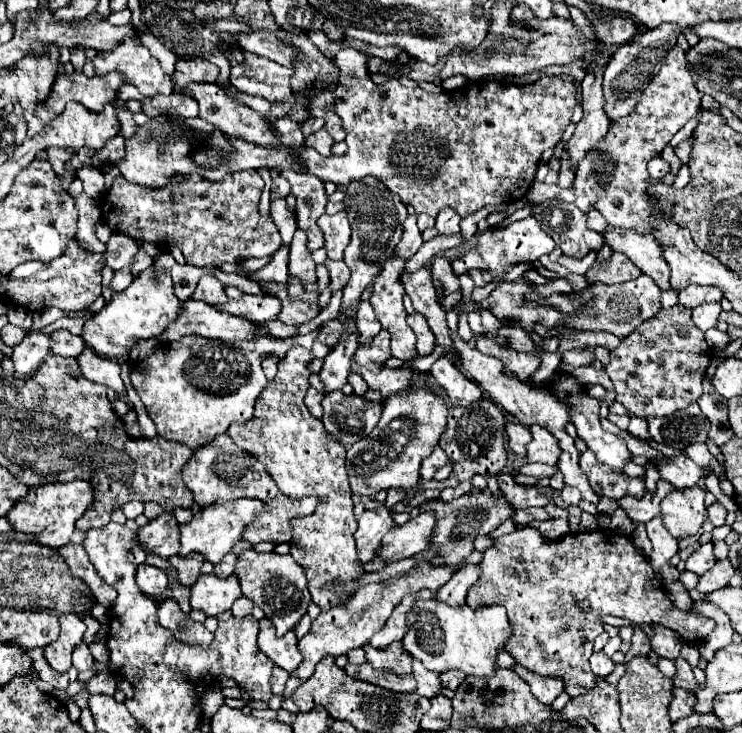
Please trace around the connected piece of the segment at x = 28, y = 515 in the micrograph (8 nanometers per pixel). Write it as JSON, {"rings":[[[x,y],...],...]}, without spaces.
{"rings":[[[73,480],[67,484],[45,484],[37,488],[29,488],[29,496],[19,500],[15,508],[7,514],[7,520],[11,522],[15,532],[33,534],[35,544],[49,546],[49,548],[61,548],[69,544],[71,534],[75,530],[75,520],[83,516],[83,512],[93,502],[93,488],[85,480]]]}

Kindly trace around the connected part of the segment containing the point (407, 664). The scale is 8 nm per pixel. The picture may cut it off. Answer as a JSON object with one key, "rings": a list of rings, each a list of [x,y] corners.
{"rings":[[[393,642],[389,648],[375,652],[373,648],[365,648],[367,652],[367,660],[369,662],[385,662],[385,664],[377,664],[373,668],[383,670],[383,672],[395,672],[395,674],[411,674],[411,656],[407,656],[407,652],[403,652],[399,648],[399,642]]]}

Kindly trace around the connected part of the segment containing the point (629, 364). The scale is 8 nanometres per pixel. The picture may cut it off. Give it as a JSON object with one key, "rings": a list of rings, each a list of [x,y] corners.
{"rings":[[[681,304],[661,308],[651,320],[645,320],[631,336],[611,350],[611,364],[605,368],[609,374],[617,402],[621,402],[633,416],[667,416],[679,408],[697,402],[703,392],[703,376],[709,366],[709,346],[703,332],[693,324],[691,310]]]}

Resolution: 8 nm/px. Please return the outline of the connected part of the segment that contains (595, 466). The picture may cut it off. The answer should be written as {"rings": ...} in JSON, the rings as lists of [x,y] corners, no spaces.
{"rings":[[[587,450],[581,454],[581,470],[587,474],[591,488],[599,498],[613,498],[619,500],[627,494],[633,494],[636,498],[641,498],[645,493],[644,481],[640,478],[629,478],[623,472],[615,472],[613,468],[607,468],[607,464],[601,464],[595,460],[595,454]]]}

